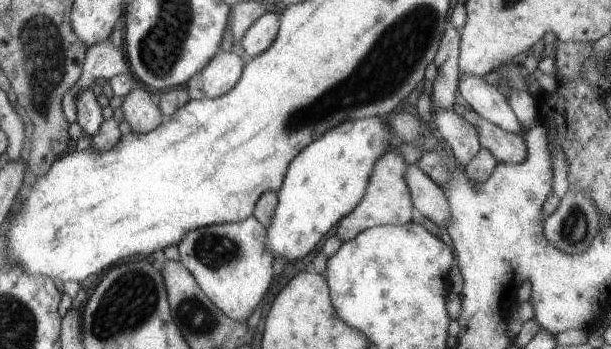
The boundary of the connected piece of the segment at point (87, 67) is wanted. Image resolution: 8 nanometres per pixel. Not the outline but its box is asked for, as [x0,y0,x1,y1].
[62,38,130,123]

